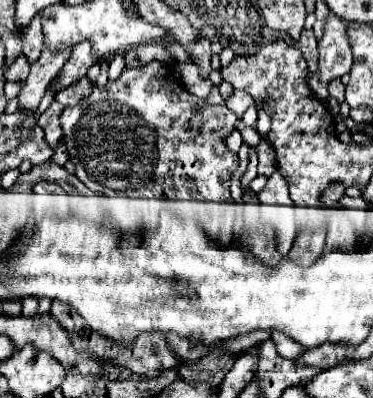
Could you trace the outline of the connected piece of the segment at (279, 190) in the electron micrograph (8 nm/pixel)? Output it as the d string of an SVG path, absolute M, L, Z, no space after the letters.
M278 170L268 178L264 190L258 192L258 200L262 204L284 204L284 206L292 206L286 180L278 174Z

